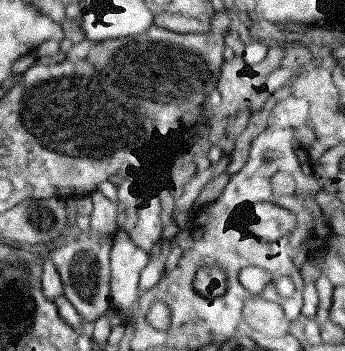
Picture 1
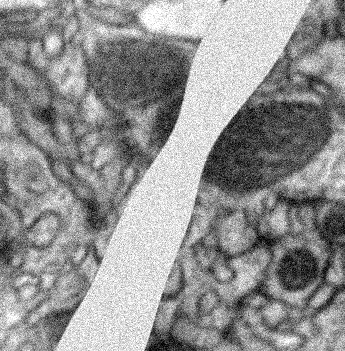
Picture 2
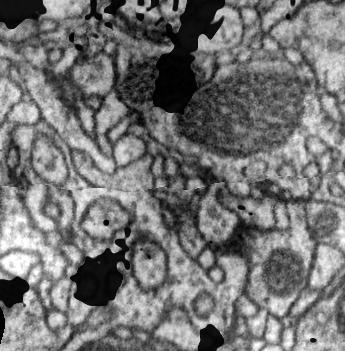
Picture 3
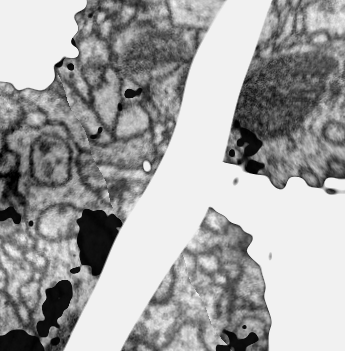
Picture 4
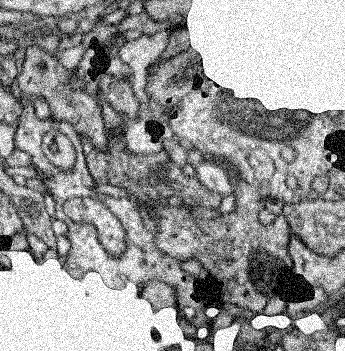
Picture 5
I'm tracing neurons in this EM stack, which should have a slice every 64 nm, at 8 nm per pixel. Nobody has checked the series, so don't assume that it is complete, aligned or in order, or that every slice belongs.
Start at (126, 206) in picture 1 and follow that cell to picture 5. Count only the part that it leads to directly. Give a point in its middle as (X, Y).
(213, 178)

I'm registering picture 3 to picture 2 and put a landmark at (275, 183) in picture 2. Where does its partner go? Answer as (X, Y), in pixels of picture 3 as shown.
(254, 156)

